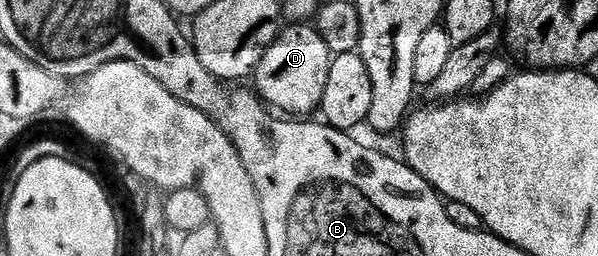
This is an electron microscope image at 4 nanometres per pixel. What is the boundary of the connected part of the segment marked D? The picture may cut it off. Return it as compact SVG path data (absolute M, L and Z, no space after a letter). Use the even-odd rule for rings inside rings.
M289 24L277 35L277 39L263 52L263 60L259 60L251 75L251 86L258 98L266 106L285 116L309 116L320 111L323 92L327 88L327 72L331 68L334 55L329 53L323 36L319 36L316 25Z

